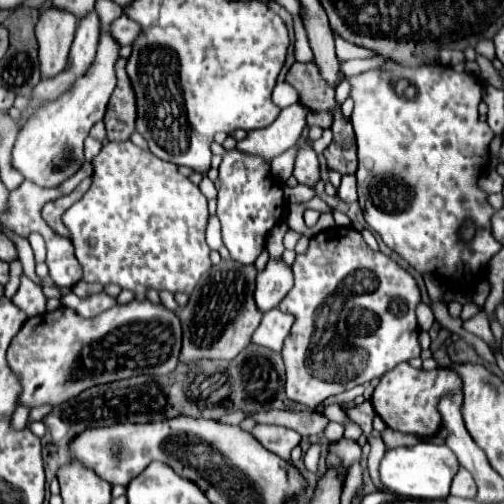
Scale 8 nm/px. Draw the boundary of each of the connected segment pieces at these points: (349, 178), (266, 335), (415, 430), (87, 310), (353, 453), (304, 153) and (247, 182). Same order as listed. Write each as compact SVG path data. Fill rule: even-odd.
M354 174L342 176L340 188L338 188L338 198L342 202L356 202L358 200L358 196L356 196L356 176Z
M272 308L272 310L264 312L260 326L252 334L252 342L258 346L264 346L264 348L270 348L274 352L280 352L284 338L290 332L292 322L294 322L294 318L290 314L284 314L278 308Z
M404 362L380 378L370 402L388 428L402 434L414 434L418 438L432 438L438 434L442 426L442 418L440 412L436 410L436 402L440 402L444 394L450 394L452 390L460 390L460 388L462 382L452 368L436 368L426 372L426 370L416 370Z
M98 292L92 294L88 298L78 298L78 296L64 296L62 298L62 306L70 306L72 310L76 310L80 316L86 318L94 318L100 312L108 310L108 294L106 292Z
M342 436L340 440L330 442L328 454L334 454L334 456L342 462L344 470L348 472L350 466L360 460L360 456L362 456L362 446L360 446L356 440L348 440L348 438Z
M298 142L298 144L300 144L300 152L294 166L294 178L298 180L298 184L306 184L314 188L320 182L320 162L316 158L316 152L306 142Z
M236 148L224 152L220 164L220 190L218 190L218 218L222 222L222 240L230 256L242 264L254 264L266 244L266 234L284 218L284 194L270 176L270 162L242 154Z

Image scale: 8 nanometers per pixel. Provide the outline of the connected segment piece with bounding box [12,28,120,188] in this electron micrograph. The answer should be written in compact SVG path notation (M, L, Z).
M102 28L96 62L92 62L88 74L78 78L70 90L60 94L60 98L54 98L52 102L40 102L32 118L20 128L12 150L12 164L24 174L26 180L32 180L44 188L54 188L84 164L84 140L94 122L104 118L108 98L116 86L114 64L118 60L118 50L120 44L112 40L112 34L108 34L106 28Z

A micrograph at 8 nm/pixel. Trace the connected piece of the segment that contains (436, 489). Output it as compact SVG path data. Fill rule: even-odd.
M418 442L416 446L408 448L394 448L388 450L380 462L380 478L382 482L396 494L406 498L420 498L420 500L444 500L450 494L452 478L460 462L446 444L432 444L432 442Z

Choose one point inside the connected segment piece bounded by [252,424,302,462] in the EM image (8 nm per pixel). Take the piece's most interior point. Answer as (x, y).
(280, 440)

